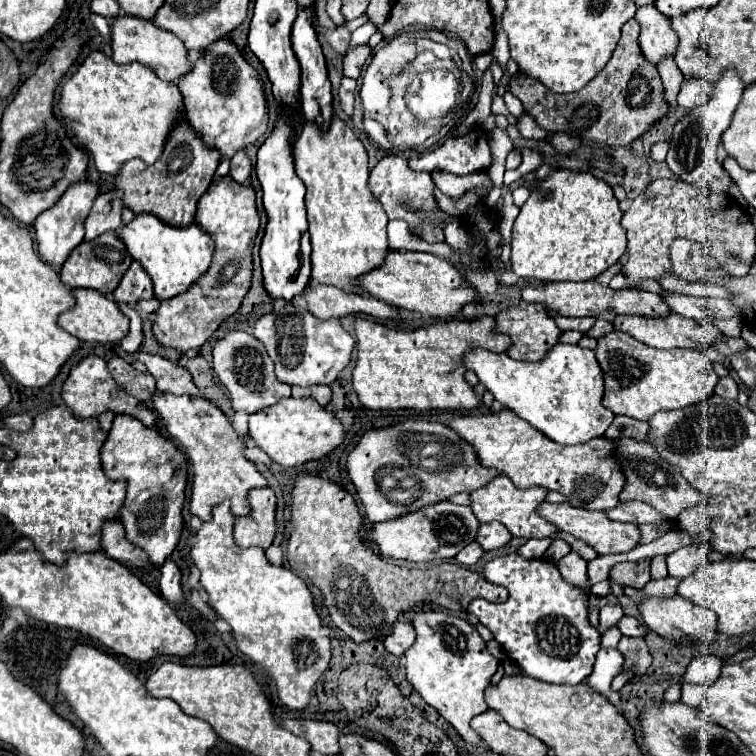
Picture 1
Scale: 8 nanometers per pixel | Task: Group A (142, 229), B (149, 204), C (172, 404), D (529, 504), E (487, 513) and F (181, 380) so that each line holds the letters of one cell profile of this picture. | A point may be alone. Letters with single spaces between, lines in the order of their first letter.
A
B
C
D E
F

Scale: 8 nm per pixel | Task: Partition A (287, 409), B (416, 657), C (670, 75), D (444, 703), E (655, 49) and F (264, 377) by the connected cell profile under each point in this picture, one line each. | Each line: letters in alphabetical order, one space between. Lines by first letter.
A
B D
C
E
F

